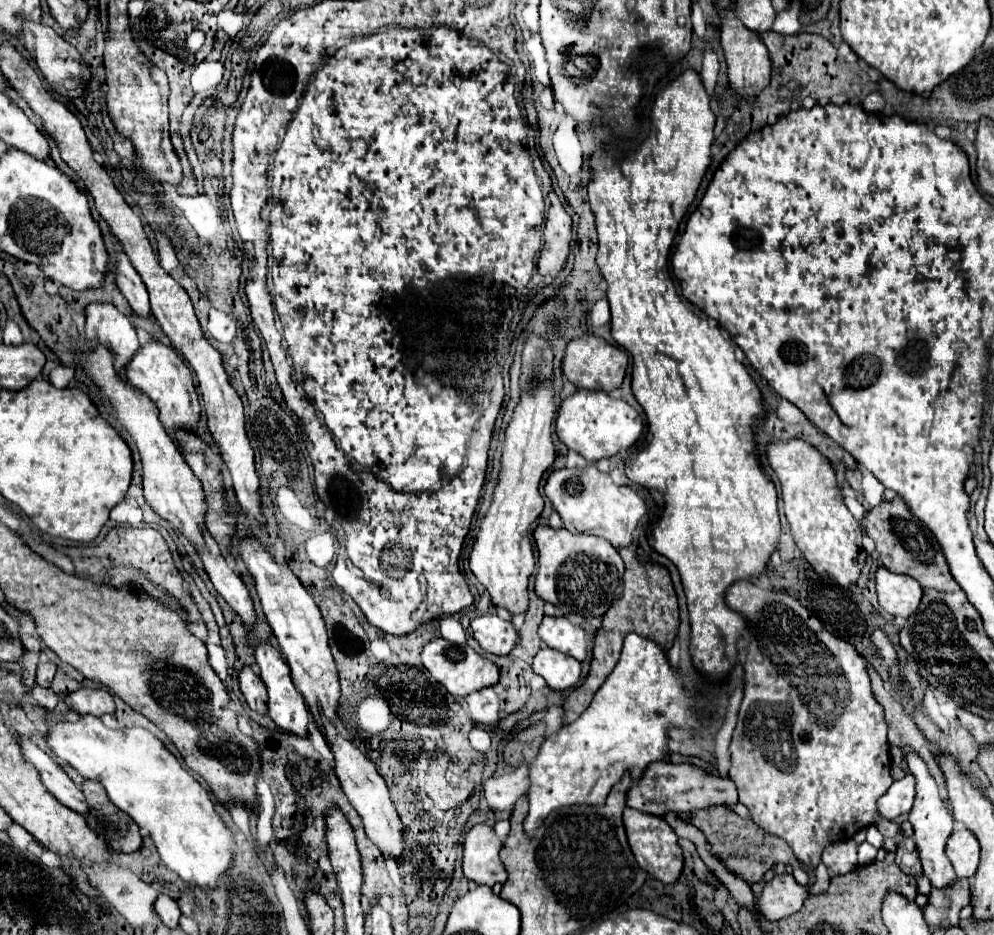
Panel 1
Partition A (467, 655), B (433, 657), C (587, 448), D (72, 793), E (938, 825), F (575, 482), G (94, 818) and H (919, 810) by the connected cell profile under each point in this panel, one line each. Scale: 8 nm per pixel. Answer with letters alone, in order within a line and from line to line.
A B
C
D
E H
F
G

